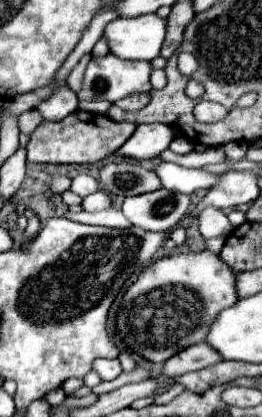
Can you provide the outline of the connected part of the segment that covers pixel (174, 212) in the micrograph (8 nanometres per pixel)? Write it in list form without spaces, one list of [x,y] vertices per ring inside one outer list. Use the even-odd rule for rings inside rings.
[[[159,188],[141,196],[127,196],[123,200],[125,218],[143,230],[165,232],[175,228],[185,216],[189,206],[189,196],[173,194],[165,188]]]

